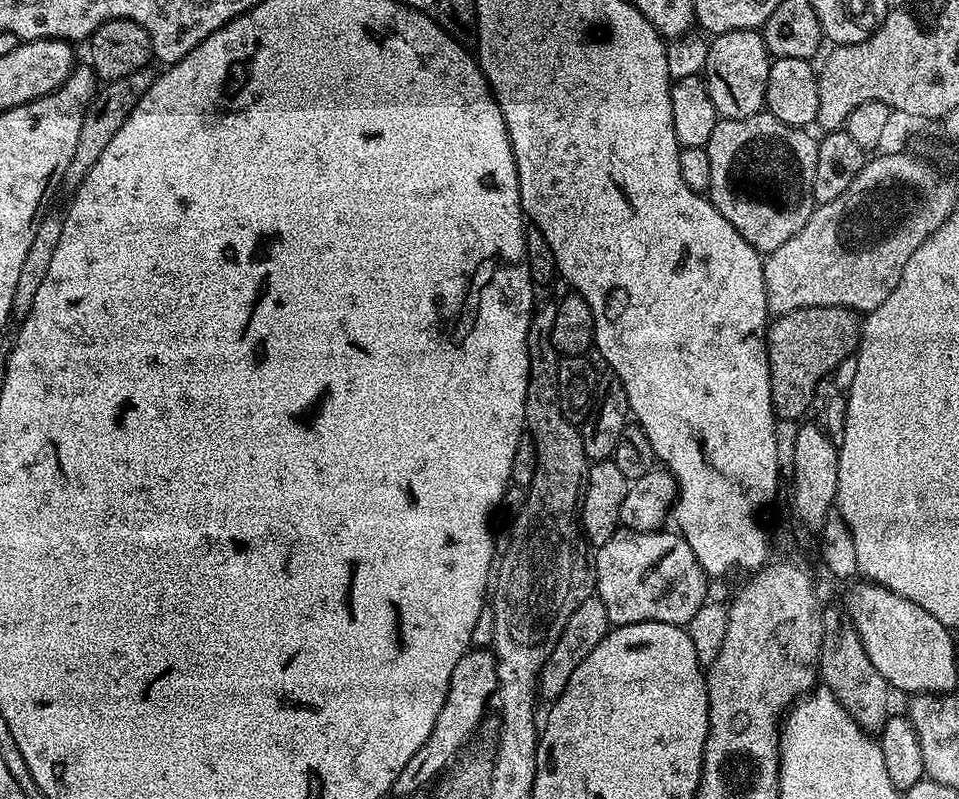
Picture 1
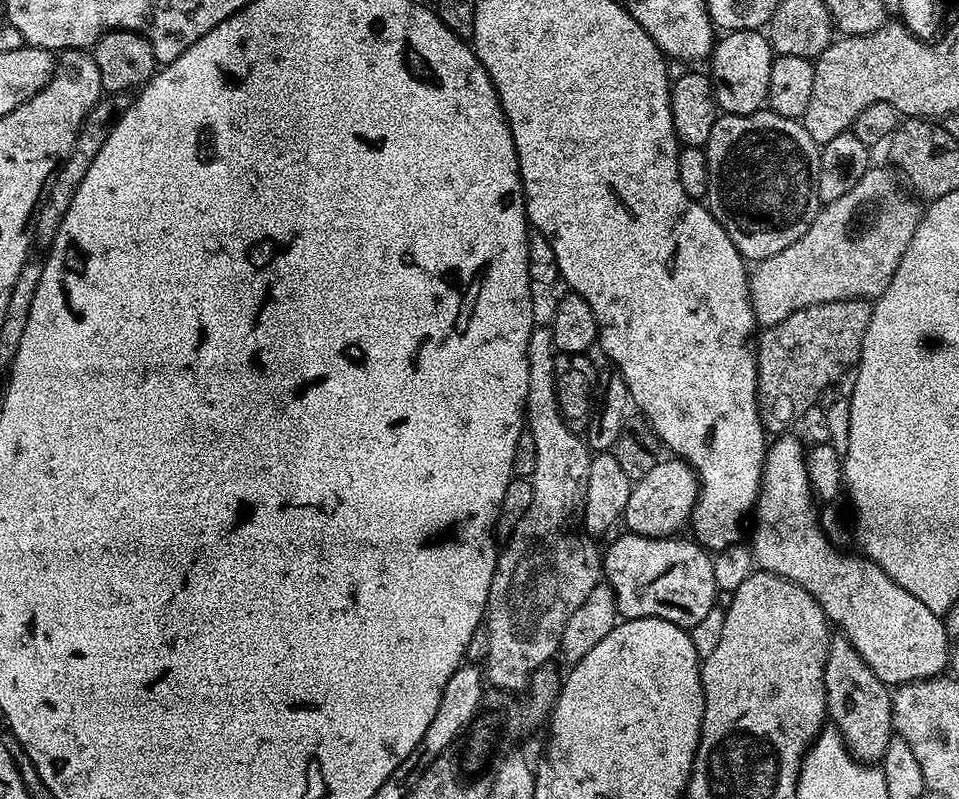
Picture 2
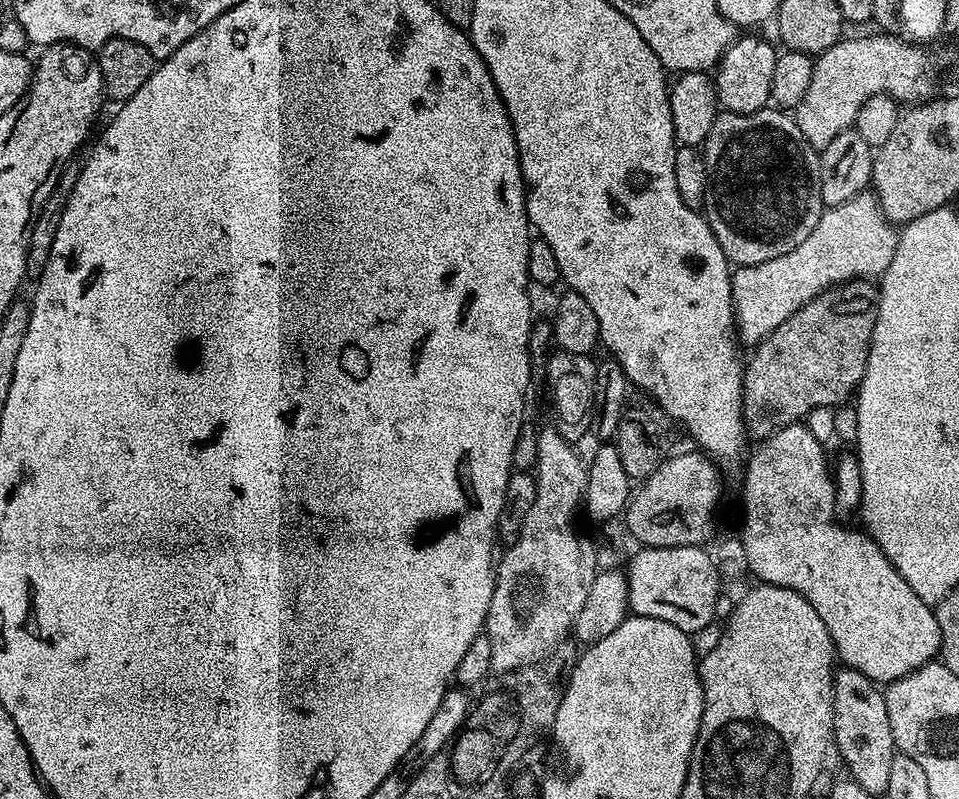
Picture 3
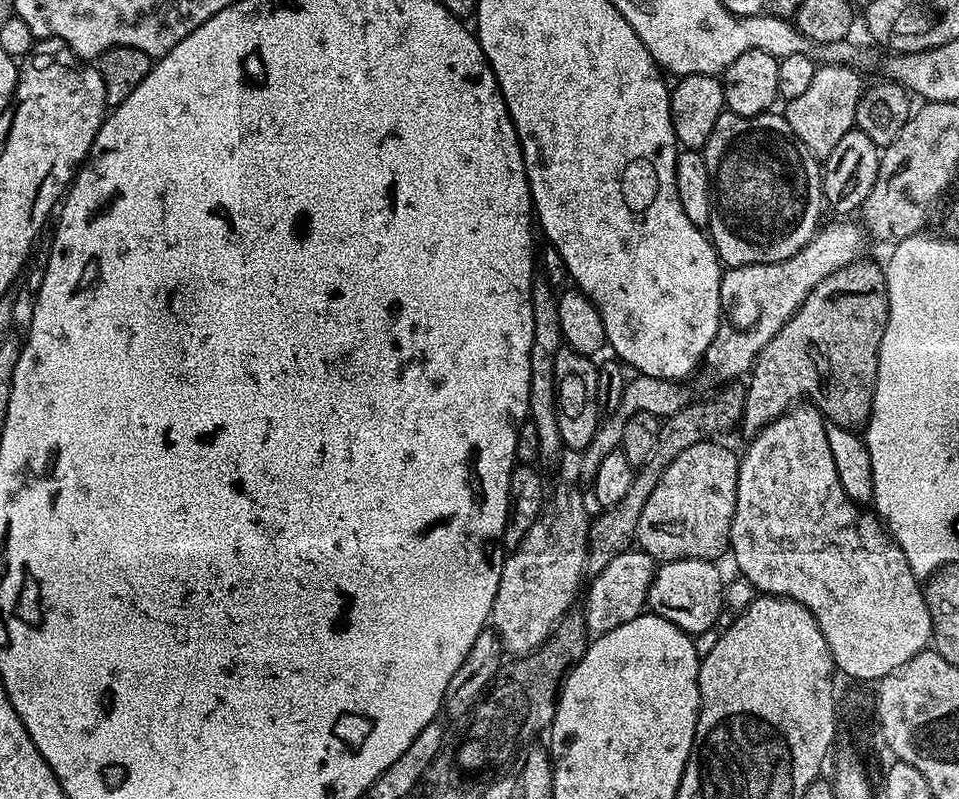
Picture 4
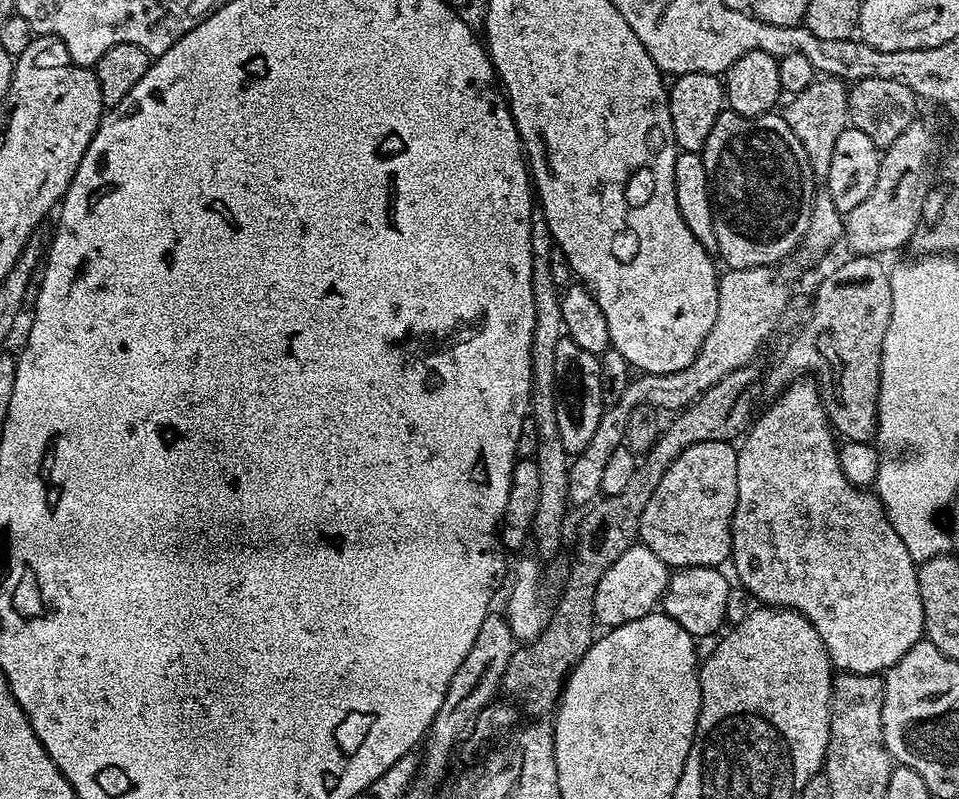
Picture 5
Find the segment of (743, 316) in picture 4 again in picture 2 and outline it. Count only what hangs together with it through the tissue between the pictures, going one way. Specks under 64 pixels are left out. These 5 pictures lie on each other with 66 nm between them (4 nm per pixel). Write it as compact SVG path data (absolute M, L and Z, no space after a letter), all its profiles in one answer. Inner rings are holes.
M869 167L868 171L862 174L862 178L854 182L850 191L842 194L842 198L834 198L834 202L821 207L814 222L806 230L806 234L798 238L798 242L790 242L786 250L756 264L748 278L748 296L752 300L752 313L756 316L757 325L777 324L790 318L790 314L798 310L822 302L872 302L879 298L890 286L898 270L898 262L902 262L902 254L906 254L906 246L910 246L910 238L914 236L914 230L919 226L922 215L921 201L913 198L907 191L904 193L899 183L901 184L901 181L891 167Z

